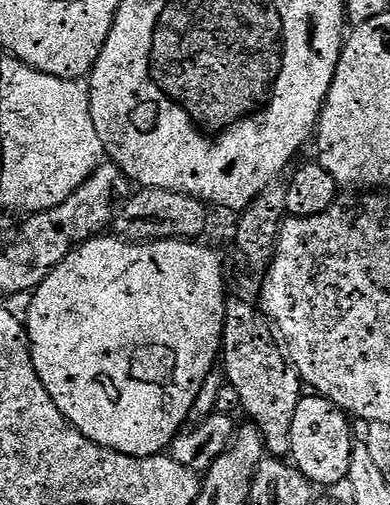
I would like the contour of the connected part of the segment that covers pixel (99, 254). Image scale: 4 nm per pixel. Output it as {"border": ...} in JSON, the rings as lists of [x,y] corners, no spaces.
{"border":[[[111,236],[90,238],[83,245],[77,246],[75,251],[34,290],[25,323],[27,339],[31,341],[31,359],[41,384],[45,384],[53,404],[57,404],[57,408],[76,430],[106,450],[116,450],[134,458],[148,458],[154,454],[164,453],[170,447],[171,441],[181,433],[181,427],[184,425],[182,422],[186,423],[190,419],[197,392],[201,392],[201,384],[205,384],[205,380],[220,361],[229,291],[223,287],[223,266],[219,263],[218,256],[209,247],[198,246],[198,241],[165,238],[157,242],[137,242],[124,240],[119,236],[107,237]]]}

